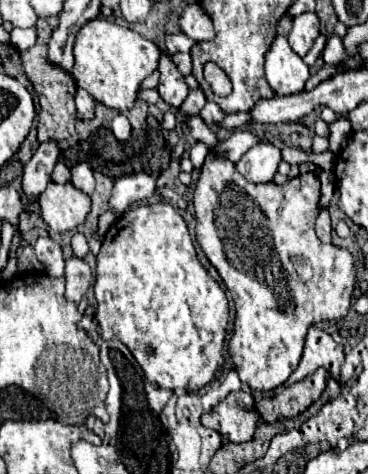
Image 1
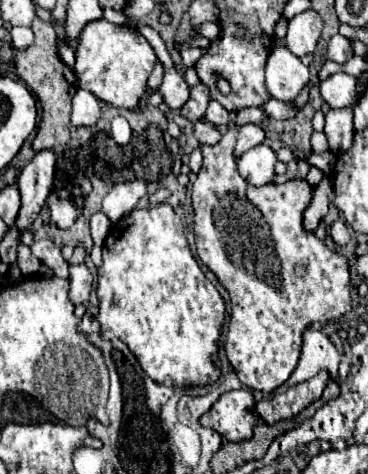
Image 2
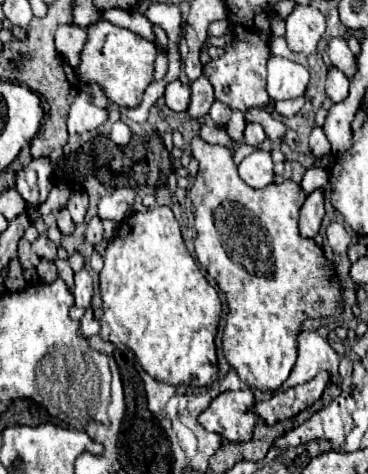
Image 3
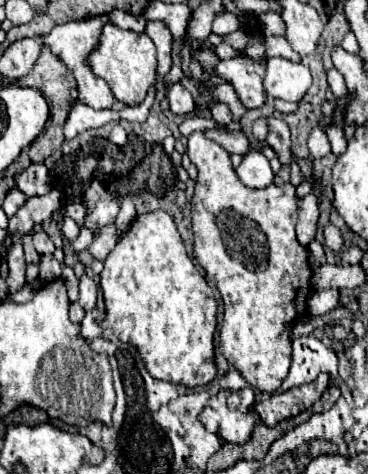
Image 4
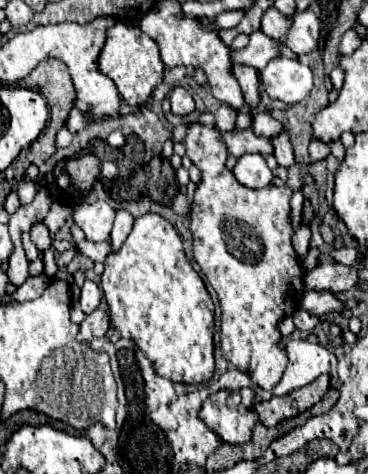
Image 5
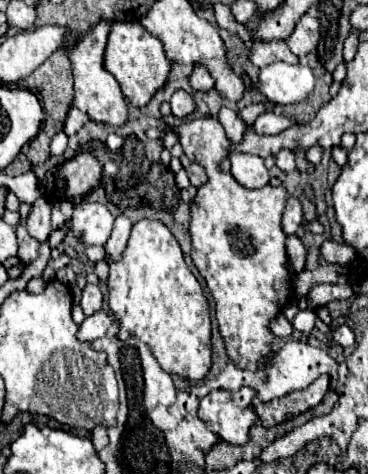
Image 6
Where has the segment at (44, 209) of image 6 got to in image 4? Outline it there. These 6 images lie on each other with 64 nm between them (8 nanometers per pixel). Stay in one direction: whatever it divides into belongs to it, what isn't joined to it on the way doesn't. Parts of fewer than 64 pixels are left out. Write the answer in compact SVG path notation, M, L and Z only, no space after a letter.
M44 230L32 234L32 244L38 250L38 254L52 254L54 252L54 244L52 244L52 240L48 238L48 234Z

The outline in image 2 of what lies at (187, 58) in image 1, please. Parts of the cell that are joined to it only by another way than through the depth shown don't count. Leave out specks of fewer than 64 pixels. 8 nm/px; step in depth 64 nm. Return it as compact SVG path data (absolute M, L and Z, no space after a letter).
M192 47L187 50L182 50L180 56L183 63L184 72L190 67L193 66L200 58L206 53L206 49Z

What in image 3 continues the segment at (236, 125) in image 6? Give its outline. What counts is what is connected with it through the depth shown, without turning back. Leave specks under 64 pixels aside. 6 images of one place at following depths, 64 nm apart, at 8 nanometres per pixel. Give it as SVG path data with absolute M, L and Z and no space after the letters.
M214 102L208 114L210 114L210 118L212 118L212 120L214 120L218 126L226 126L226 124L228 124L228 120L230 120L230 114L232 114L232 110L230 110L226 104Z

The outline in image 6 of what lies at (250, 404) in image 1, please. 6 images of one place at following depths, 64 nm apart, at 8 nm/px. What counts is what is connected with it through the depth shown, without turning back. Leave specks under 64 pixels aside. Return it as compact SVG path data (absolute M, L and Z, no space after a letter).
M242 388L238 392L214 390L202 398L198 416L224 442L246 444L250 426L258 422L252 408L254 396L256 392L252 388Z

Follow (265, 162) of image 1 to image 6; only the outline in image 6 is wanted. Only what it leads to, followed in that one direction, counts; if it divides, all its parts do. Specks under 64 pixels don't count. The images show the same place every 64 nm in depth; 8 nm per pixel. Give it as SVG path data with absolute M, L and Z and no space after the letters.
M230 152L230 174L236 178L236 182L244 188L262 188L268 184L268 170L264 166L264 160L260 156L244 154L244 152Z

